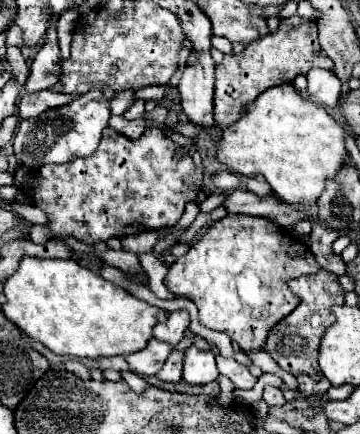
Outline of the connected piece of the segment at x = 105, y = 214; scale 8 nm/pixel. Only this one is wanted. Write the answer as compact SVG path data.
M106 128L96 152L88 158L76 158L68 164L48 164L38 170L38 178L28 182L28 196L34 206L42 208L50 224L48 228L56 236L74 236L86 244L106 242L110 236L124 238L124 234L138 234L144 230L158 230L164 226L176 226L184 214L184 206L198 198L202 188L202 166L192 162L188 152L182 152L182 146L172 142L168 134L160 128L146 128L144 134L136 140L126 138L114 128Z

